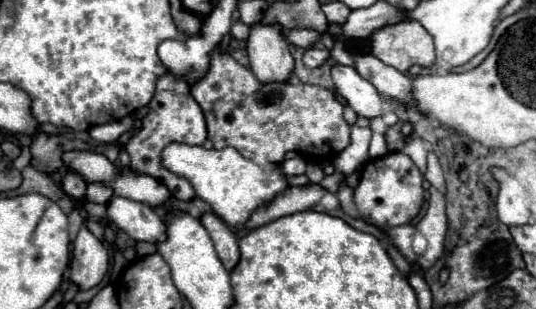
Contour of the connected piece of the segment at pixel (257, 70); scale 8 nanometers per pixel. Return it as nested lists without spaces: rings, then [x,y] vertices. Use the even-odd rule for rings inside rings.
[[[279,23],[251,25],[247,53],[251,61],[251,71],[261,83],[287,81],[293,71],[293,55],[289,51],[289,41],[285,41],[281,33],[283,27]]]

